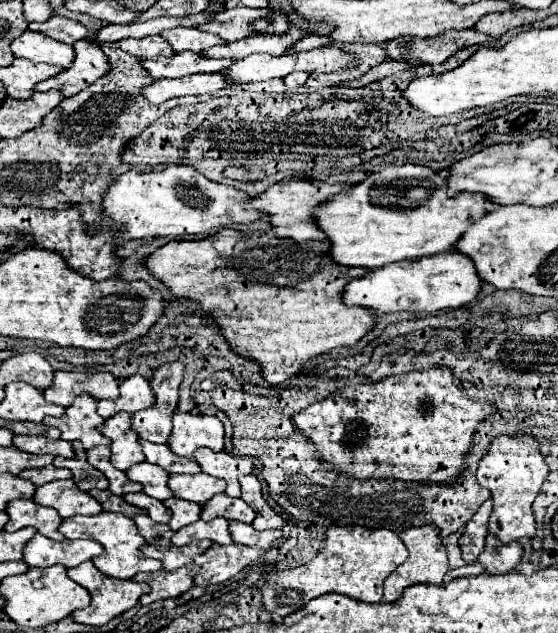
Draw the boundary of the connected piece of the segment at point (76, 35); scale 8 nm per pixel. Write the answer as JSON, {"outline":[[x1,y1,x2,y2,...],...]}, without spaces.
{"outline":[[53,16,49,18,49,22,31,22,29,24,29,30,33,32,41,32,53,40,59,40,59,42,65,42,65,44,75,44,77,40,83,40,89,36,89,30,75,22,75,20,69,20,65,16]]}

